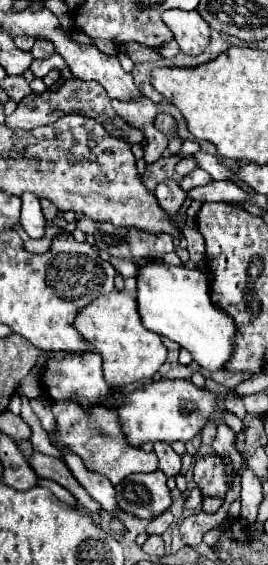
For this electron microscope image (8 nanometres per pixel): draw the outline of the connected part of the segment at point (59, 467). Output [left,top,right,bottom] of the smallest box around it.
[29,452,101,512]

